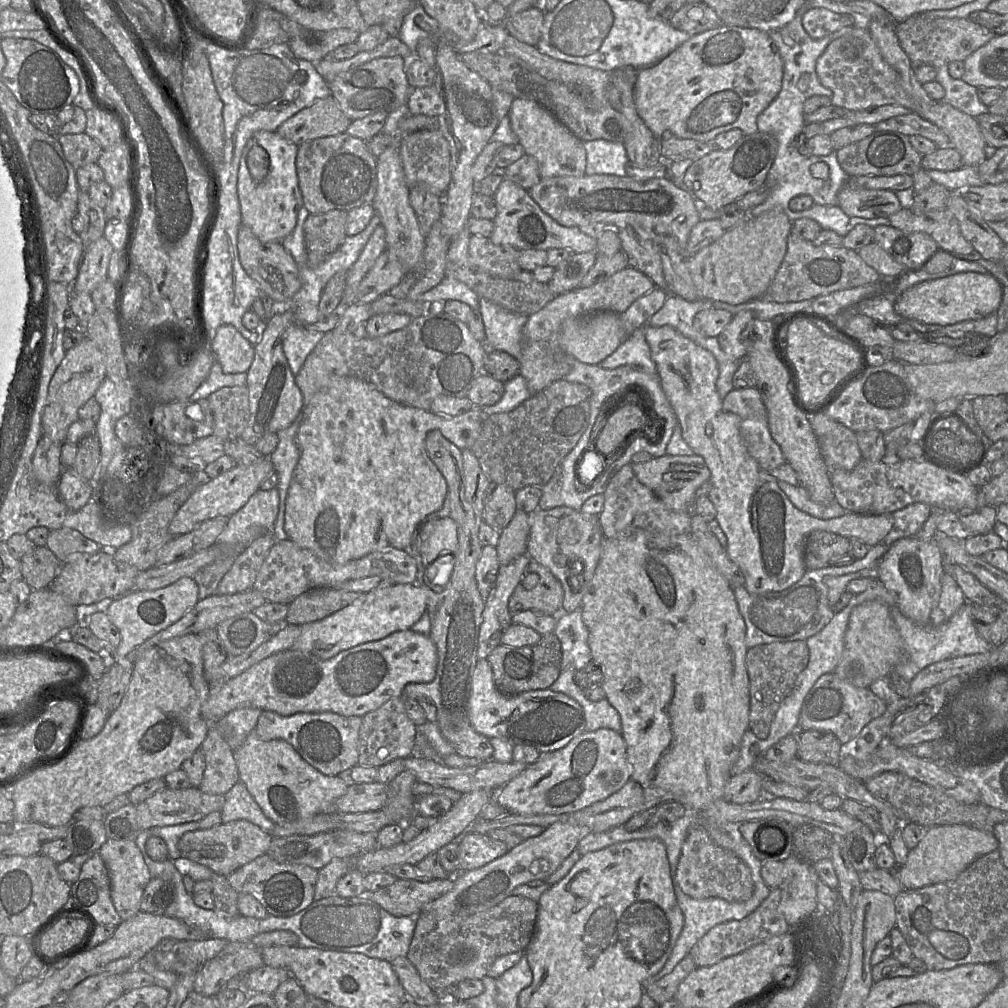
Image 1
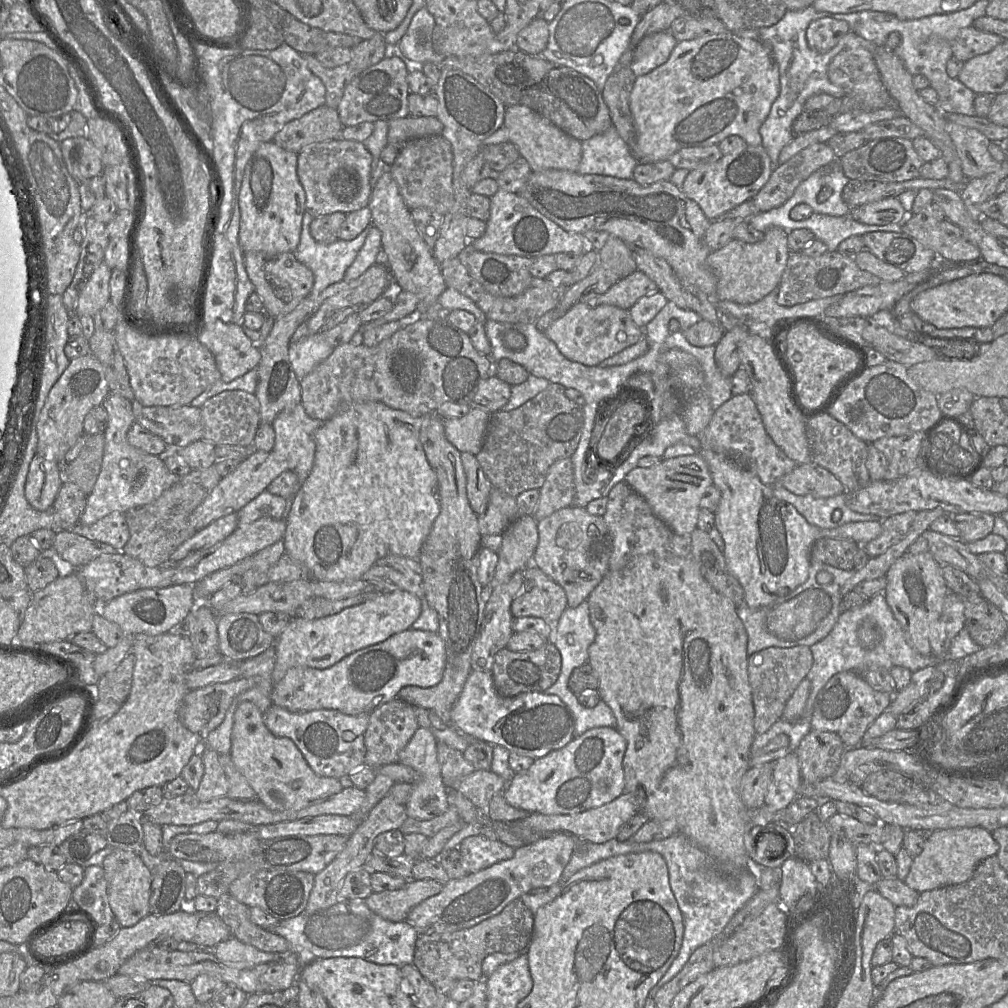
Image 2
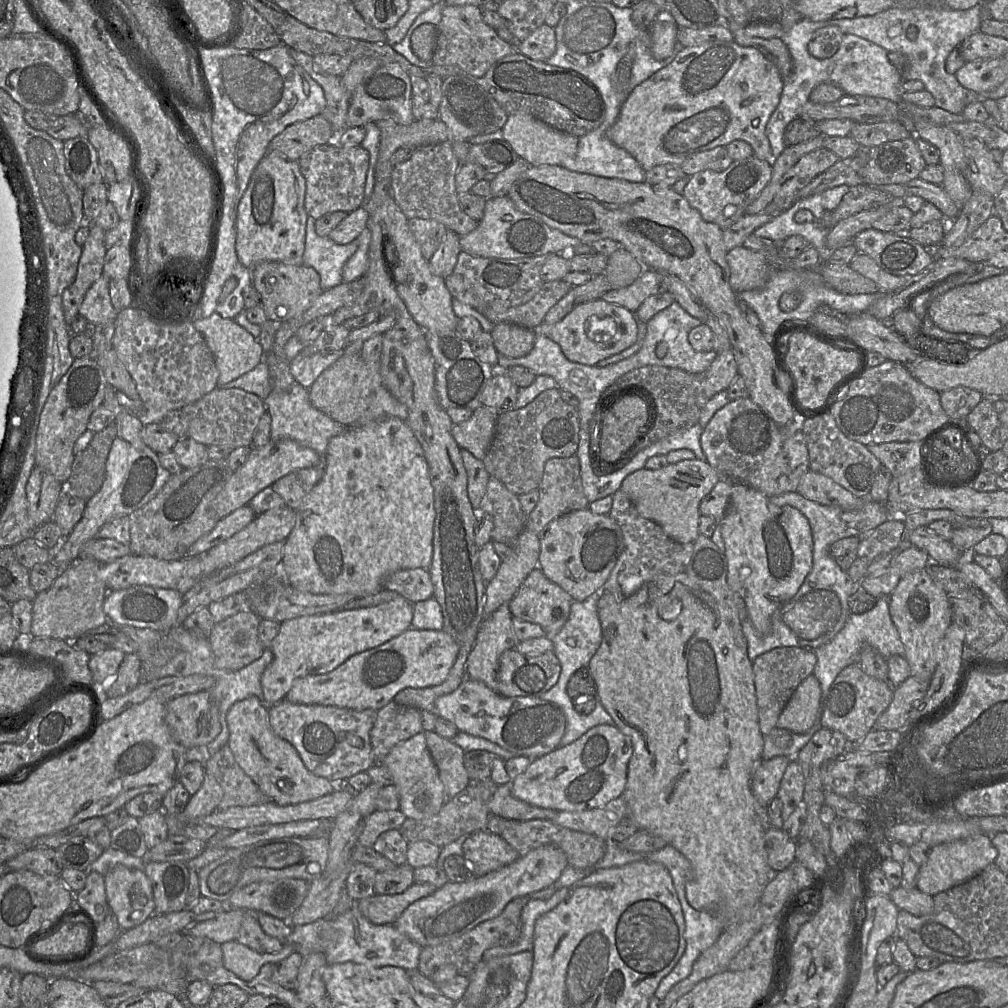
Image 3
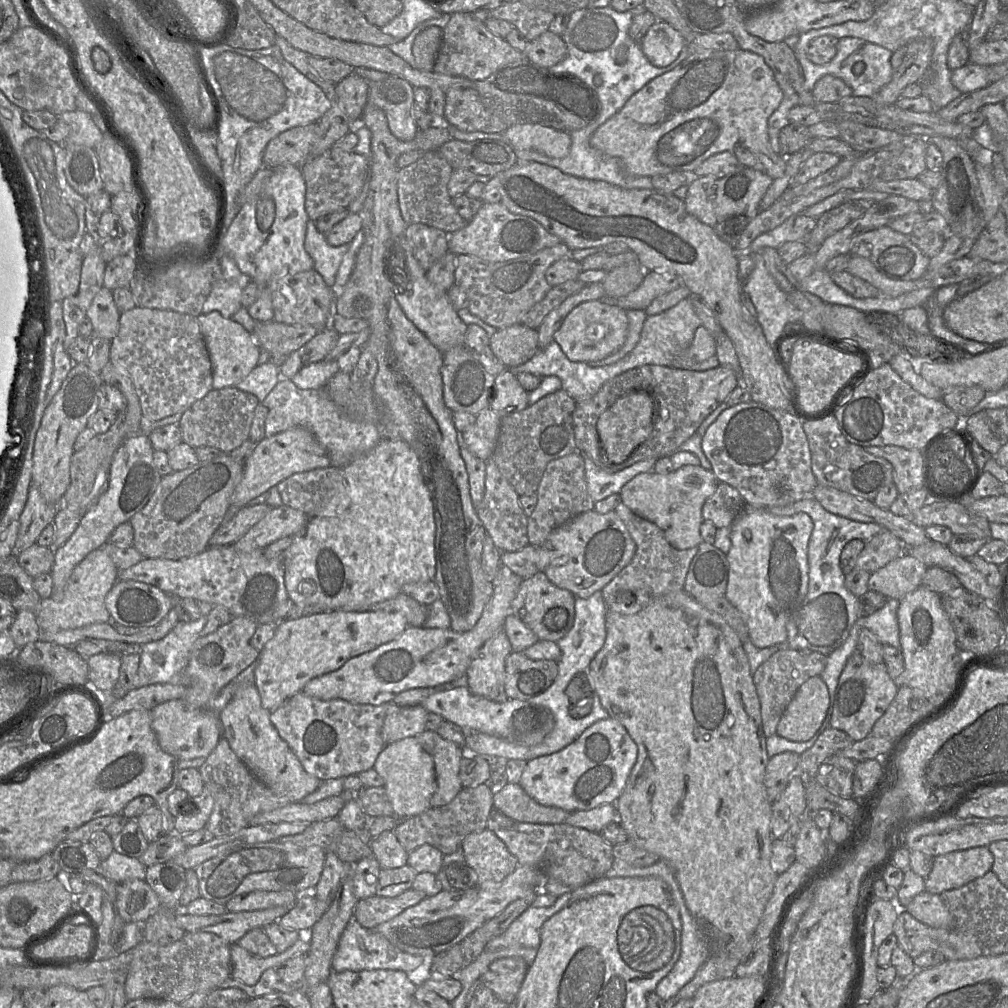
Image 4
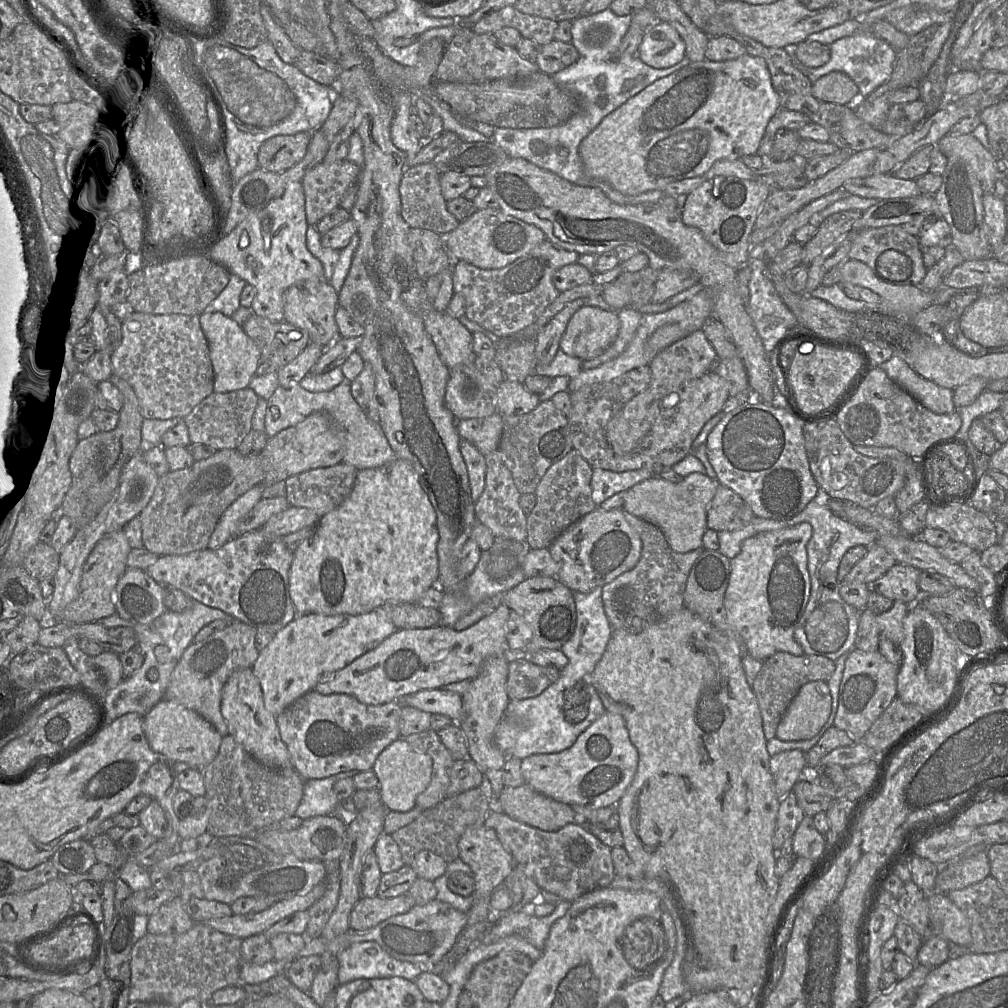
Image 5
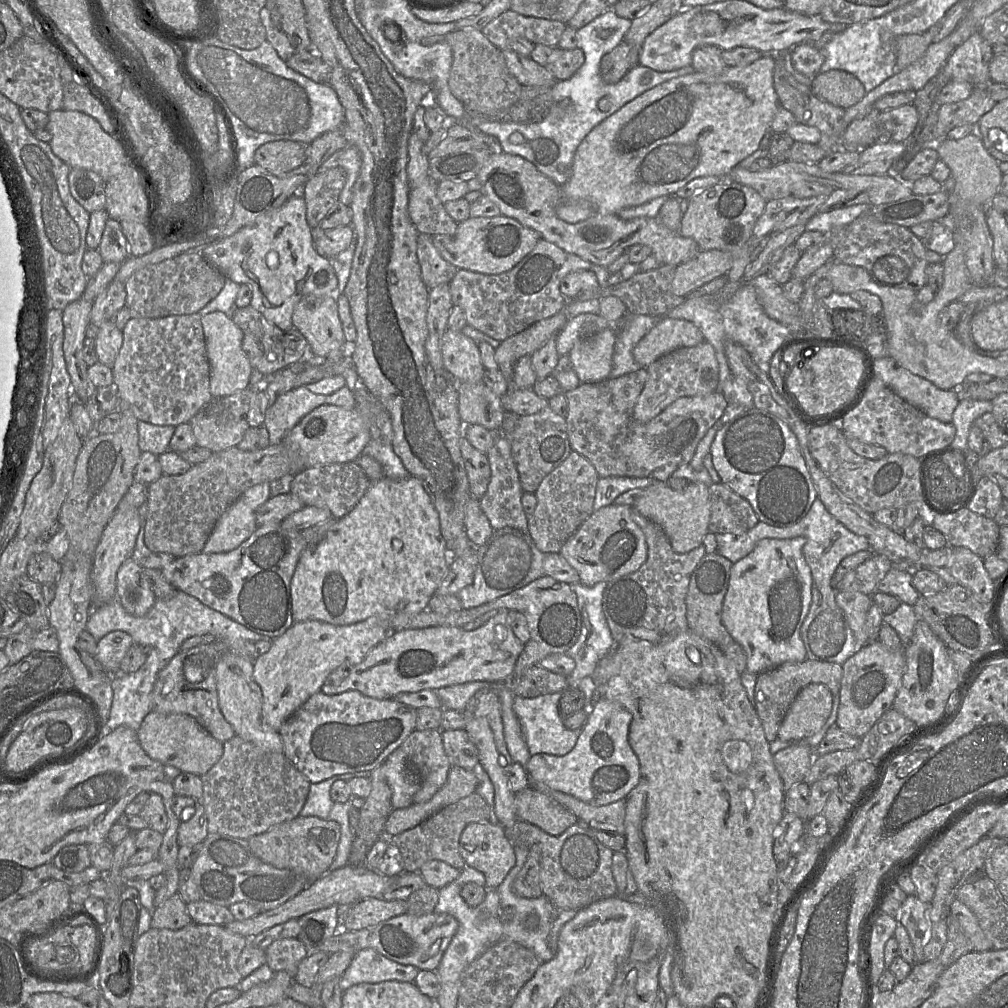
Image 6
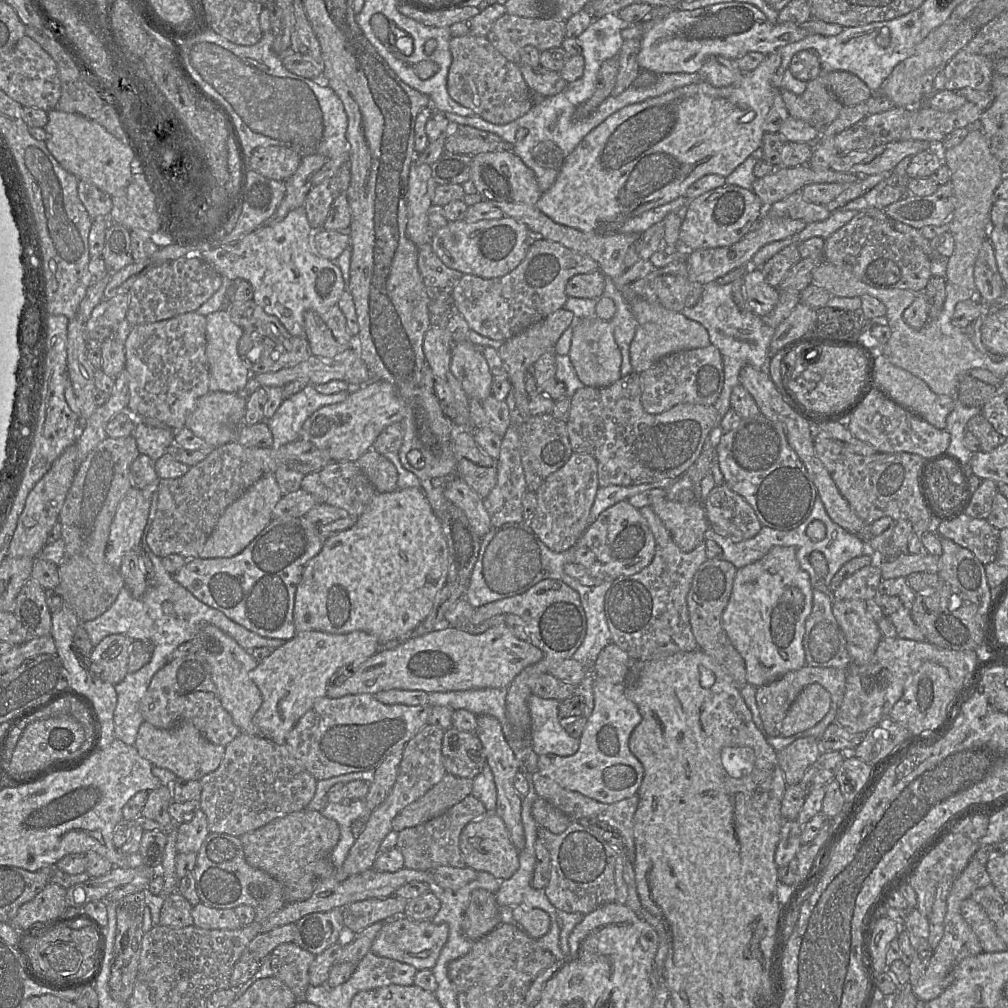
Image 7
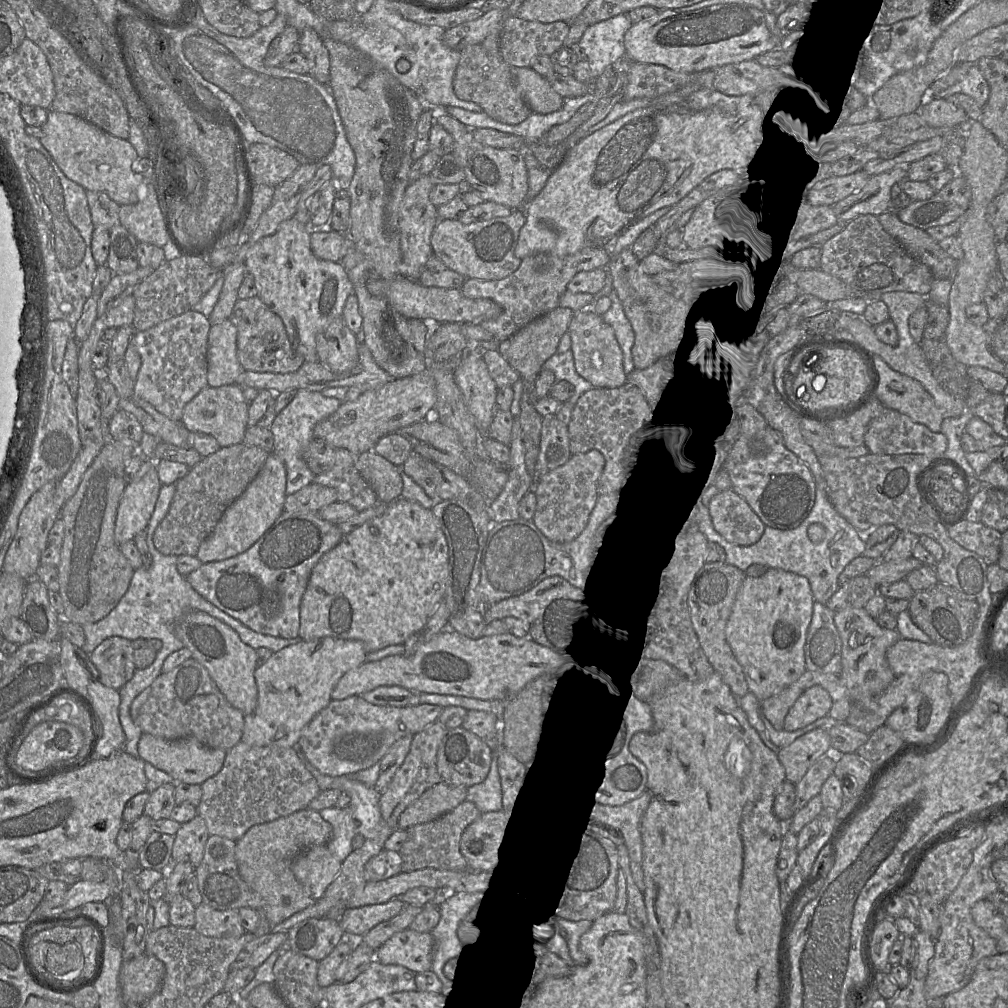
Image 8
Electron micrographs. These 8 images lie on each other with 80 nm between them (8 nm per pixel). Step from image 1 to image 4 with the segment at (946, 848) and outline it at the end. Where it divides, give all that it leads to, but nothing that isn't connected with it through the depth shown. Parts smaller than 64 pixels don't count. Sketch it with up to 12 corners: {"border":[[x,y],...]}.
{"border":[[987,846],[934,857],[925,891],[958,889],[992,870]]}

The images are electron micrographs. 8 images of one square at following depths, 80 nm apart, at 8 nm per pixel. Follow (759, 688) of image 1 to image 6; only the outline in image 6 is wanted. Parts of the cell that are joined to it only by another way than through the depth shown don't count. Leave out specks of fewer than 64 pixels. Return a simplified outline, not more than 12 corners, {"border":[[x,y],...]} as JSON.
{"border":[[810,659],[758,674],[755,710],[767,741],[805,686],[840,694],[842,665]]}

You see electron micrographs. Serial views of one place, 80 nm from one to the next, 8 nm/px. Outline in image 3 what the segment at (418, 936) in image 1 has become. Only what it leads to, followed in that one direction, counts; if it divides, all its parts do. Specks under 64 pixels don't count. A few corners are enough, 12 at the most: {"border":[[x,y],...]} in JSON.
{"border":[[530,896],[461,936],[422,947],[417,970],[431,979],[441,965],[471,975],[486,950],[519,940]]}

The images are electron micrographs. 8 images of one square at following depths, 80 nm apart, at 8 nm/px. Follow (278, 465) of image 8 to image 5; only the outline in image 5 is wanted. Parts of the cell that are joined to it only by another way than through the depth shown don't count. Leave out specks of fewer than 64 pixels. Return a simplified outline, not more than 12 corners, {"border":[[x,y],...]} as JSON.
{"border":[[256,485],[220,517],[207,548],[237,537],[240,520],[262,499]]}

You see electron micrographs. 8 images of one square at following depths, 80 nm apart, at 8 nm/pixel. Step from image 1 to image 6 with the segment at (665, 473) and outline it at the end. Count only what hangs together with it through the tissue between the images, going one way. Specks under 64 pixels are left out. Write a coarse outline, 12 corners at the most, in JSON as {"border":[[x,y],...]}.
{"border":[[649,486],[632,508],[688,553],[709,532],[709,487]]}

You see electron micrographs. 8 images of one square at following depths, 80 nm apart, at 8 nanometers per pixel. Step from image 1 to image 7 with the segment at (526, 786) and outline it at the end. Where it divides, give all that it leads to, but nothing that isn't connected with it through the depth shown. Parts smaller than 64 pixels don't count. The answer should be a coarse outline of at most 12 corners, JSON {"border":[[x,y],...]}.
{"border":[[594,676],[594,709],[571,756],[538,771],[605,804],[644,778],[629,737],[641,722],[624,685]]}

